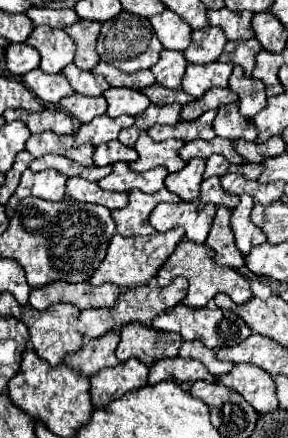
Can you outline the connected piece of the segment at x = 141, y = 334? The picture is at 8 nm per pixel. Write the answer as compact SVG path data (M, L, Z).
M129 322L125 328L121 328L117 358L119 362L125 362L129 358L139 358L147 366L151 366L161 358L177 356L181 344L183 344L181 334L161 332L139 322Z

